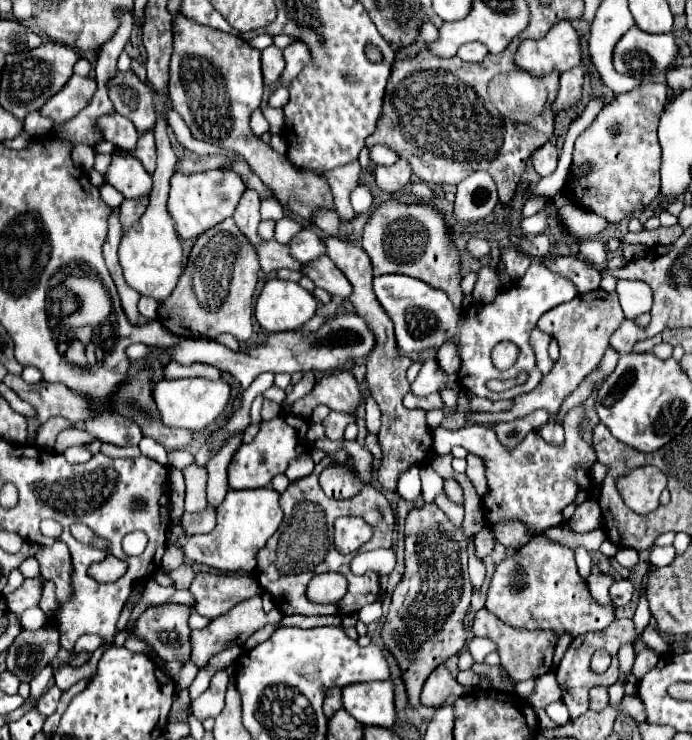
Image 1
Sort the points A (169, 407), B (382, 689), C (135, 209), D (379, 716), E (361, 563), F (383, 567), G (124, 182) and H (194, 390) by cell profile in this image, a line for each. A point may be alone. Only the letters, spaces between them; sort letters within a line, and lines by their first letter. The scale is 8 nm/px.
A H
B D
C
E F
G

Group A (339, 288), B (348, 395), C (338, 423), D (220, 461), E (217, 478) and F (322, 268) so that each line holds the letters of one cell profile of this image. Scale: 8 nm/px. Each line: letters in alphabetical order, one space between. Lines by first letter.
A F
B
C
D E

